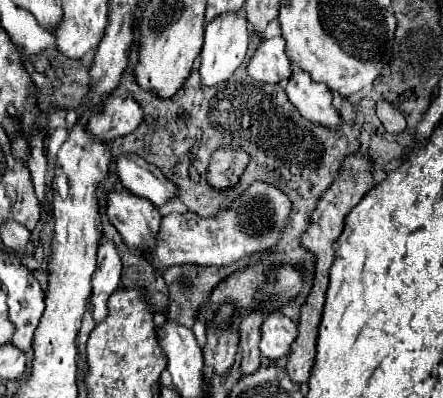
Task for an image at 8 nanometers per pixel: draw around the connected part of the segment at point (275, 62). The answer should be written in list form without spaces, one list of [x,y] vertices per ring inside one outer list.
[[[283,38],[263,40],[249,62],[249,76],[267,84],[281,84],[291,78],[291,60],[285,52]]]

